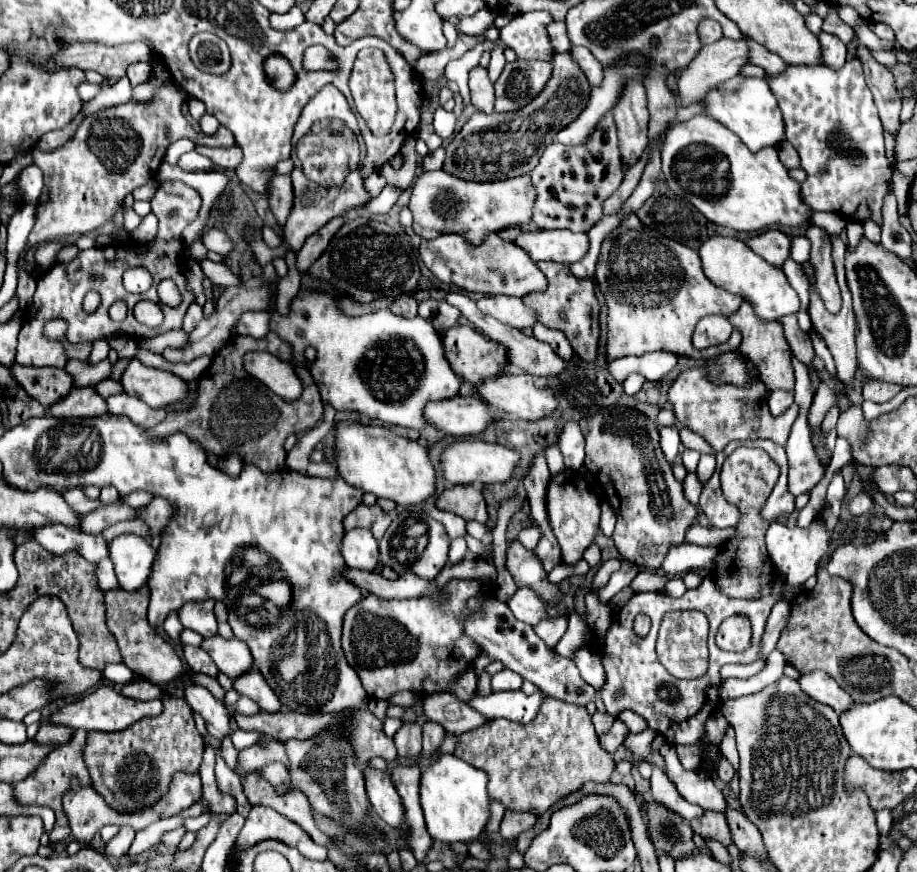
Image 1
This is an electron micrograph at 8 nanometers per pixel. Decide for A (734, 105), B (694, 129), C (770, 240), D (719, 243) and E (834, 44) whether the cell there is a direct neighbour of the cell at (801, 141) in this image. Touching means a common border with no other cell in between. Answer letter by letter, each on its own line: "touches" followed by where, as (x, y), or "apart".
A: touches (777, 104)
B: touches (804, 200)
C: apart
D: apart
E: touches (834, 68)

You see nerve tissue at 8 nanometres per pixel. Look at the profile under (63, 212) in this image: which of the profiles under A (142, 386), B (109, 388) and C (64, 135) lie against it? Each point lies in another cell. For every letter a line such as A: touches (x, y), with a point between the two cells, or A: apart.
A: apart
B: apart
C: touches (63, 143)

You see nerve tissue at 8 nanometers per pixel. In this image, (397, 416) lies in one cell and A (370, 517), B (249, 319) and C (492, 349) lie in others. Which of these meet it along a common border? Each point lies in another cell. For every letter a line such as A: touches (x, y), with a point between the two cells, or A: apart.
A: apart
B: touches (269, 322)
C: touches (447, 359)

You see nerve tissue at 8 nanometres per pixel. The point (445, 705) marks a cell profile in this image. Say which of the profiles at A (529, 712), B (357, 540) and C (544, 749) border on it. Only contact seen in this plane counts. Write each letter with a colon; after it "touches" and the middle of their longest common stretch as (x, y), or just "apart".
A: touches (478, 711)
B: apart
C: touches (474, 728)

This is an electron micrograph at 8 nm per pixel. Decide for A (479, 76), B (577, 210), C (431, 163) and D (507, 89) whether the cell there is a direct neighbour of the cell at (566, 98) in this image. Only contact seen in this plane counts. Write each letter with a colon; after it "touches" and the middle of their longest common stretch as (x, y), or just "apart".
A: touches (486, 113)
B: touches (541, 154)
C: touches (446, 155)
D: touches (534, 98)

